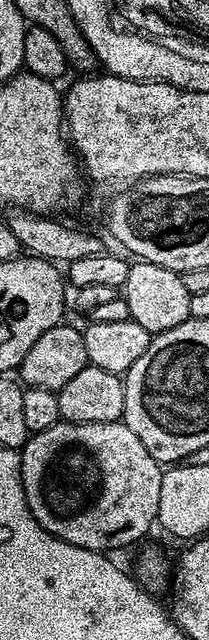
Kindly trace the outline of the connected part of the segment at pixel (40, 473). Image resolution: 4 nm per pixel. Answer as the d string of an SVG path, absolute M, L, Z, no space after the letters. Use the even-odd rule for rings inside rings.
M61 420L55 422L50 428L46 428L42 432L32 434L28 442L24 445L24 449L19 451L19 455L20 475L22 476L22 484L26 492L26 500L30 504L30 512L36 517L38 524L42 524L42 528L46 528L46 532L50 532L54 536L58 536L62 540L74 544L78 548L113 552L112 550L120 550L123 546L134 545L151 526L155 527L157 525L158 491L162 488L164 470L161 463L156 462L154 456L150 456L146 444L142 444L142 440L138 440L138 436L134 436L134 432L130 432L130 428L124 421L65 422Z

